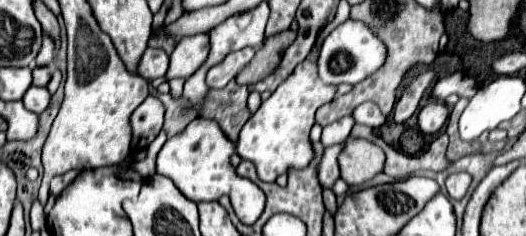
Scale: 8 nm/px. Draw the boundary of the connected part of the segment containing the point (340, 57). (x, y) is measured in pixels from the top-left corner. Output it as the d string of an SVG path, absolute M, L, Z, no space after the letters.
M344 21L338 25L322 43L320 55L318 55L318 77L326 85L340 85L340 83L350 83L356 85L364 81L366 75L374 73L374 69L382 67L382 61L386 61L386 47L362 21Z

